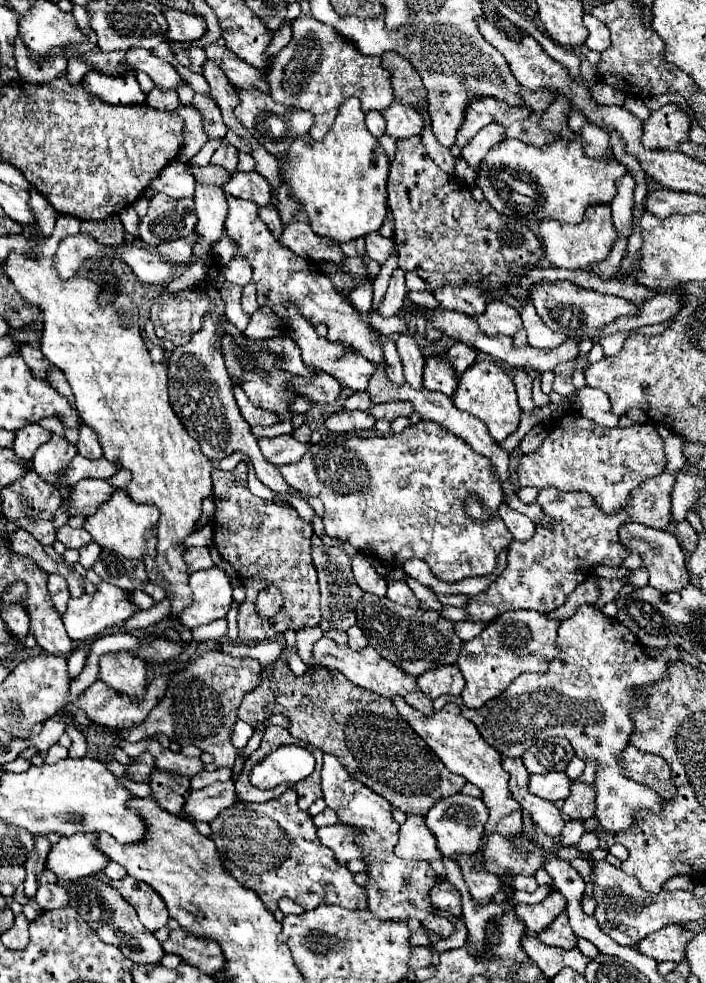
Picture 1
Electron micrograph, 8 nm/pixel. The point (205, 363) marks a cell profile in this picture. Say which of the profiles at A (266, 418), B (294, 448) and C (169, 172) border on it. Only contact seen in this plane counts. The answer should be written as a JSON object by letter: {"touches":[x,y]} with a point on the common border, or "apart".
{"A":{"touches":[237,406]},"B":{"touches":[264,456]},"C":"apart"}

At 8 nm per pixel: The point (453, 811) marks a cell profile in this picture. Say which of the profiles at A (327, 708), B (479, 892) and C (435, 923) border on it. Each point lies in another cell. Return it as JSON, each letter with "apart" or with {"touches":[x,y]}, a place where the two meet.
{"A":{"touches":[439,800]},"B":{"touches":[468,857]},"C":"apart"}

